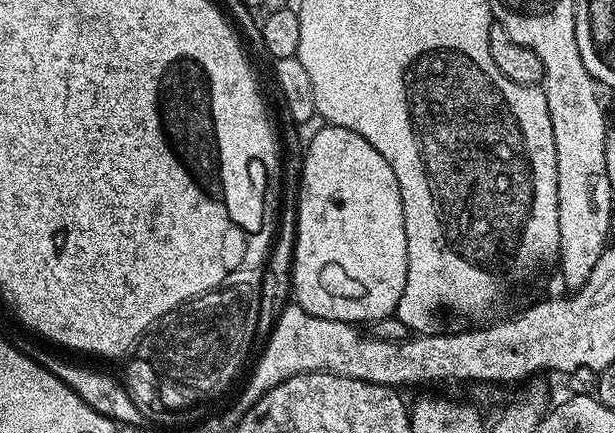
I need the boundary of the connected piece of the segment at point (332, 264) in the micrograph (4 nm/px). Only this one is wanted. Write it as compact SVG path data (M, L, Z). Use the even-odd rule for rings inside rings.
M327 124L313 137L310 146L305 147L303 170L300 189L297 192L297 238L294 242L293 259L293 291L292 298L304 312L312 316L320 316L324 320L349 322L351 324L371 324L393 315L398 308L398 301L404 292L404 280L408 272L408 248L406 247L406 233L404 232L404 204L400 196L400 184L396 180L396 172L392 172L392 164L376 152L364 136L352 132L343 126Z

